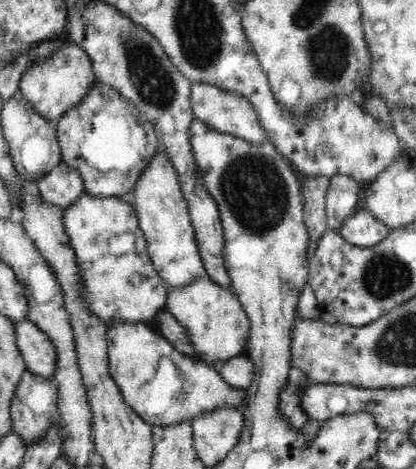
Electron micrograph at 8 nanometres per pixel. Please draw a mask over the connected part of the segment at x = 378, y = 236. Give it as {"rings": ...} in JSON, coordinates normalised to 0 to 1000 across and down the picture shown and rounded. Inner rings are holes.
{"rings":[[[880,443],[858,448],[820,480],[813,499],[839,520],[882,529],[916,516],[935,497],[938,486],[906,469]]]}

